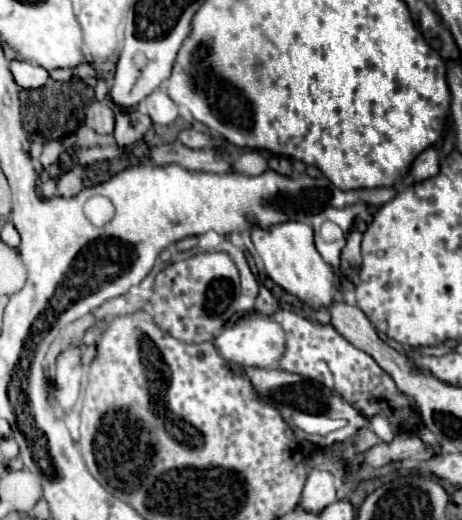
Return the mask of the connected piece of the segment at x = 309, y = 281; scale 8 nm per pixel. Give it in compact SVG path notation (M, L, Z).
M294 220L274 224L270 228L260 228L258 224L252 224L250 238L274 284L296 294L304 302L312 302L314 306L320 306L320 308L330 306L330 302L334 300L336 274L318 254L316 246L314 246L314 230L310 224L294 222Z

